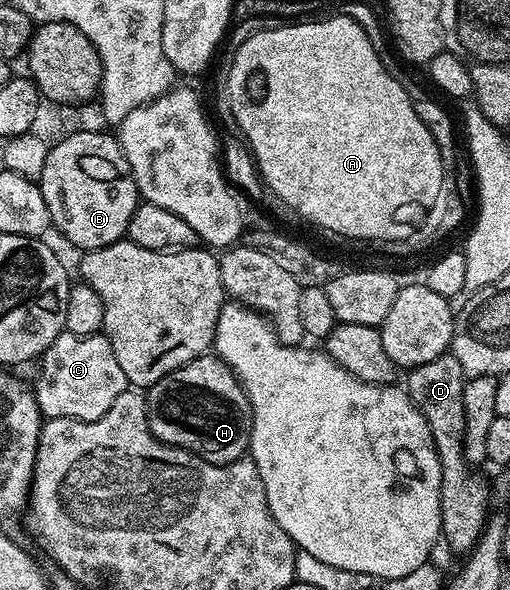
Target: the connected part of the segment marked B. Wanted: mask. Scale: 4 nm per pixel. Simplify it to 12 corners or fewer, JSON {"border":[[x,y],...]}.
{"border":[[117,137],[49,147],[53,229],[79,251],[126,238],[140,204]]}

